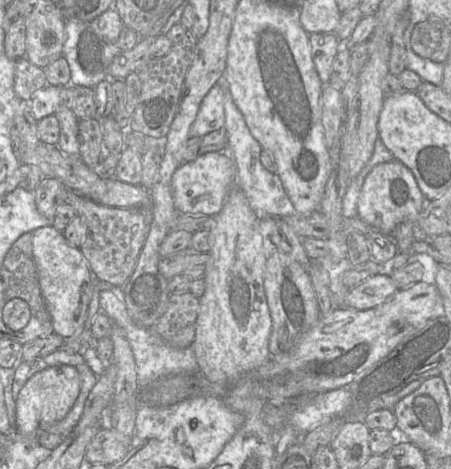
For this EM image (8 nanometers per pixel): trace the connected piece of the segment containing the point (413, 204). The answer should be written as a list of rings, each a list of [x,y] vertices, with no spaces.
[[[394,159],[377,164],[366,176],[358,197],[357,217],[381,233],[391,234],[399,223],[409,221],[417,224],[426,202],[412,172],[403,163]]]

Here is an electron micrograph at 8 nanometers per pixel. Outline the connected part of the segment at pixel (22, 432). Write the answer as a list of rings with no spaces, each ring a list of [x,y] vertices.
[[[70,365],[49,367],[30,377],[16,400],[17,439],[24,441],[27,447],[41,446],[36,443],[38,430],[66,417],[79,396],[80,387],[80,375],[77,369]]]

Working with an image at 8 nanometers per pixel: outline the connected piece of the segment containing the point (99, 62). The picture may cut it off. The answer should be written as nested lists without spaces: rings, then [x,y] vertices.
[[[109,8],[92,21],[84,22],[72,19],[66,22],[67,39],[63,46],[62,57],[68,62],[71,79],[69,85],[94,88],[108,79],[107,69],[113,59],[122,51],[119,47],[119,36],[124,27],[117,10]]]

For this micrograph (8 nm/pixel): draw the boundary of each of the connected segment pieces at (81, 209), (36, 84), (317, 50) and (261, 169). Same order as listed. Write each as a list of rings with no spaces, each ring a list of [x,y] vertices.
[[[73,190],[68,192],[66,203],[71,205],[76,211],[77,216],[83,218],[86,222],[86,238],[78,248],[86,258],[90,269],[101,280],[104,280],[112,286],[122,289],[134,273],[138,258],[151,227],[153,205],[152,198],[151,211],[150,209],[107,207],[87,197],[77,194]]]
[[[25,57],[15,60],[14,90],[23,101],[29,101],[37,90],[48,85],[44,69],[30,63]]]
[[[313,33],[309,36],[312,59],[323,84],[329,83],[334,59],[342,48],[335,33]]]
[[[225,81],[218,83],[224,92],[224,129],[228,137],[227,151],[233,158],[237,169],[237,185],[243,190],[250,207],[260,216],[289,217],[296,214],[296,210],[289,199],[282,182],[277,174],[268,171],[260,161],[263,148],[252,136],[242,113],[235,105]]]

